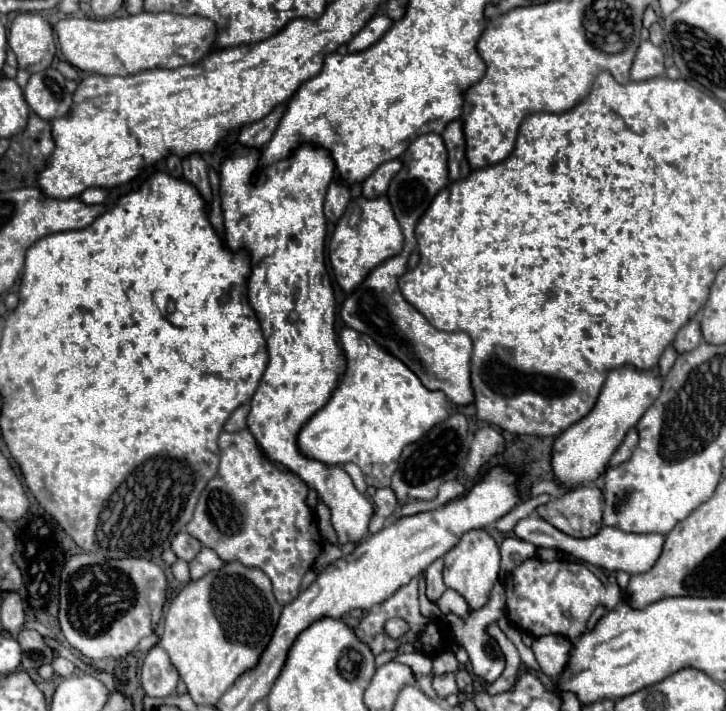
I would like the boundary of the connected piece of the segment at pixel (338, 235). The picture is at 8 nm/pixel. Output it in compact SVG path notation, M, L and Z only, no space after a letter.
M362 196L354 198L348 204L344 216L338 220L334 236L328 246L328 258L330 258L330 266L334 270L336 282L340 284L340 288L344 292L352 292L366 280L366 276L372 272L372 268L376 268L384 260L396 256L402 250L402 244L404 244L404 236L392 214L392 208L388 206L386 196L380 196L374 200L366 200Z

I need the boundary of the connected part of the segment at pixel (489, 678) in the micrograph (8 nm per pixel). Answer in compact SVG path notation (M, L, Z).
M500 582L494 584L492 592L490 592L490 600L486 606L482 606L480 610L472 610L466 618L460 618L460 616L454 616L454 614L448 614L444 620L446 624L450 626L450 632L452 636L456 638L458 644L462 644L470 656L470 662L472 662L472 670L476 676L484 678L488 684L492 684L502 672L504 672L504 654L500 650L500 646L496 644L496 640L492 640L490 636L486 636L484 628L496 620L500 620L502 616L506 616L506 598L504 598L504 586Z

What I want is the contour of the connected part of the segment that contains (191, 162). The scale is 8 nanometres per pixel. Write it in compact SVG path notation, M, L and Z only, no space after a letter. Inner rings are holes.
M194 154L194 156L188 156L182 160L182 168L184 168L184 180L188 184L192 184L200 196L204 198L206 206L210 206L212 202L212 190L210 190L210 184L208 184L208 172L206 172L206 162L202 160L202 156Z

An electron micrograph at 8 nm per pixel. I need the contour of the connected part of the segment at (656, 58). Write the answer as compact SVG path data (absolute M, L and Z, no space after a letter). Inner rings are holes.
M644 40L636 52L632 64L632 80L648 80L664 74L664 54L650 40Z

